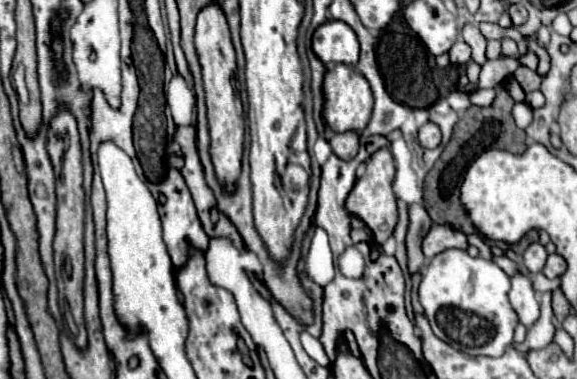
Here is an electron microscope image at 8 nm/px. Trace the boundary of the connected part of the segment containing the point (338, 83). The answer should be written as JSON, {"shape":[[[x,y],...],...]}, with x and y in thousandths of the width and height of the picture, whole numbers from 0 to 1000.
{"shape":[[[581,169],[581,179],[570,179],[563,195],[560,243],[563,243],[560,311],[567,332],[574,332],[581,348],[601,348],[601,343],[626,348],[636,332],[646,290],[646,243],[629,195],[615,190],[615,179],[601,169]]]}

